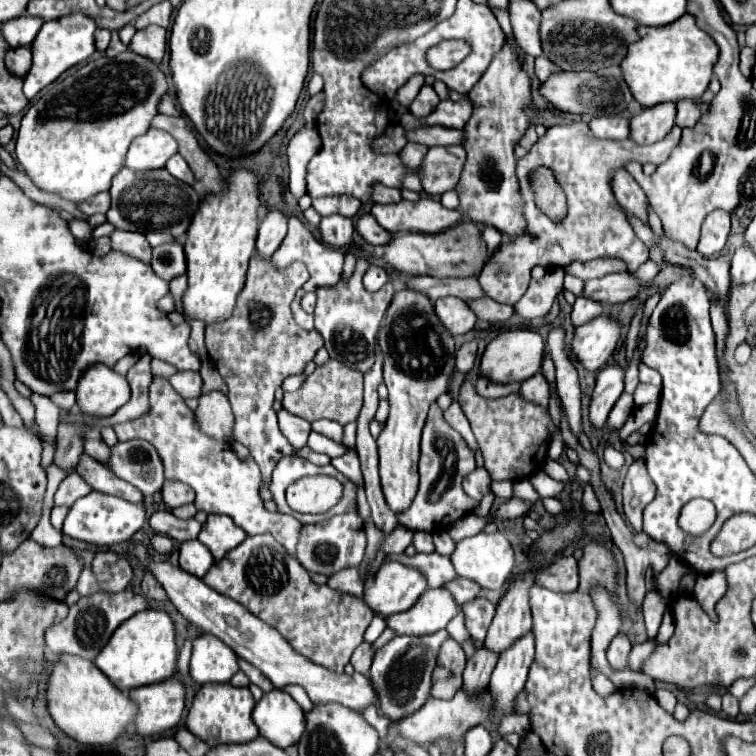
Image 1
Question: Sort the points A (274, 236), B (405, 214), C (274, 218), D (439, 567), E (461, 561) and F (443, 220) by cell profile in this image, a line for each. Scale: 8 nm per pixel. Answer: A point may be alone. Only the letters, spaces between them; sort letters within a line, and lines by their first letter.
A C
B F
D
E

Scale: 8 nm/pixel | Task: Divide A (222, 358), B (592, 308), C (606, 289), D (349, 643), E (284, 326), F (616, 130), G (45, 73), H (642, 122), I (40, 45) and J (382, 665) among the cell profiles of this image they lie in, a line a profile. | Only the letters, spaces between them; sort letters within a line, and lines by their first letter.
A E
B
C
D
F
G I
H
J

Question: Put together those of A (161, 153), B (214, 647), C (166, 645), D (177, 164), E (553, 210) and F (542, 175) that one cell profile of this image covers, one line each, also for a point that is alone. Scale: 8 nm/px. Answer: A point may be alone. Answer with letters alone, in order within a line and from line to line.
A
B
C
D
E F

